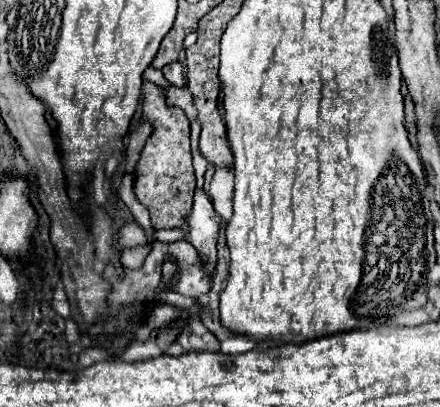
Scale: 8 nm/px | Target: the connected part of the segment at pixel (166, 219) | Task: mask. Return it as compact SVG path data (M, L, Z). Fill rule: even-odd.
M144 83L142 93L144 117L152 119L154 133L144 145L142 157L134 171L134 193L138 201L150 211L154 229L182 229L188 231L186 217L192 209L192 195L196 177L190 155L190 121L178 107L168 107L164 91L152 83Z

